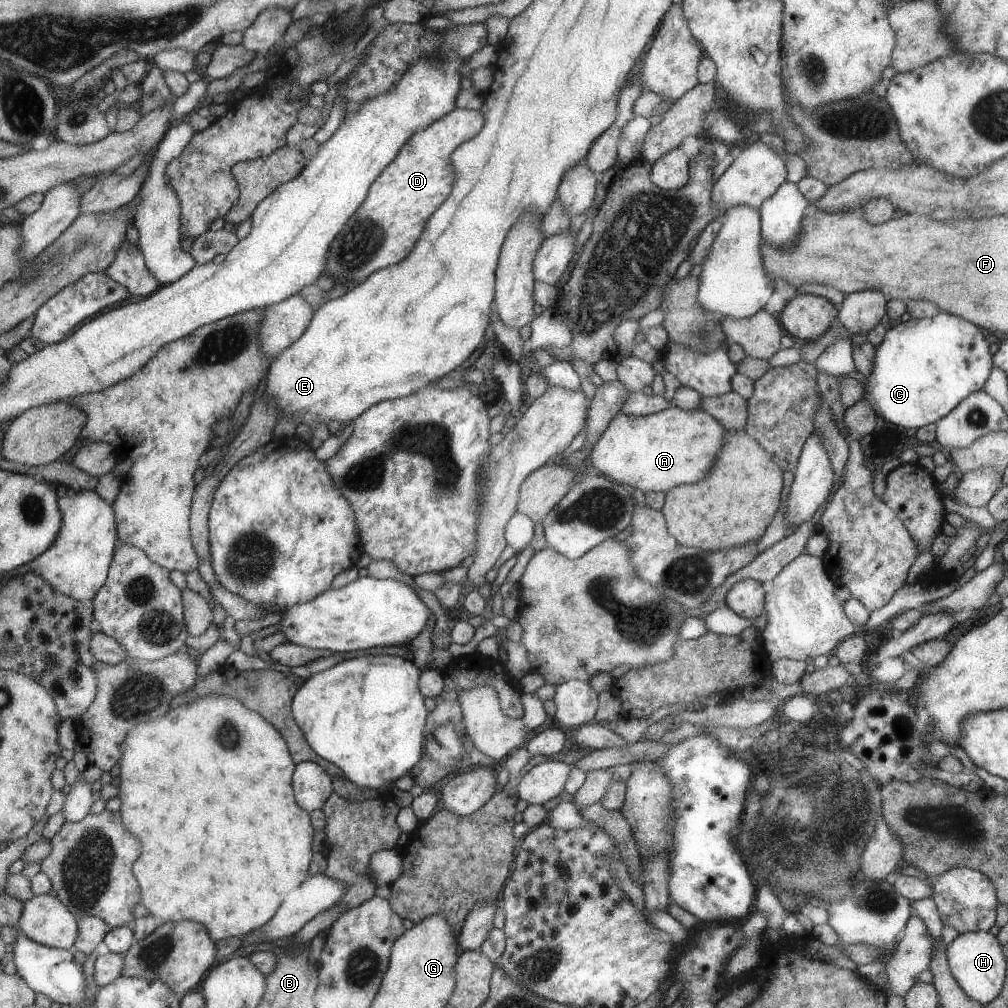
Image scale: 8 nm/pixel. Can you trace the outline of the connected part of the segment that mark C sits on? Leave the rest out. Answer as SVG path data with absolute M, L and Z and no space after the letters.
M943 311L929 318L910 318L891 326L874 350L873 366L861 383L862 399L869 402L869 408L877 417L906 429L936 423L951 413L965 397L982 389L985 378L991 372L991 354L983 332L974 324L969 324L967 319Z

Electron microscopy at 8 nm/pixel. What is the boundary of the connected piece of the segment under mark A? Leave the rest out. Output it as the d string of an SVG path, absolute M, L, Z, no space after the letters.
M672 404L645 416L617 413L591 446L589 461L607 478L641 492L667 492L679 484L695 484L712 470L728 433L703 410L685 412Z

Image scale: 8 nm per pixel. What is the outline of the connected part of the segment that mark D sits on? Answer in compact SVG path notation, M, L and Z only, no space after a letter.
M455 106L449 113L412 134L396 157L372 182L365 200L337 234L327 256L324 273L335 282L353 286L371 273L405 258L427 218L449 194L453 174L449 154L481 130L481 114Z

